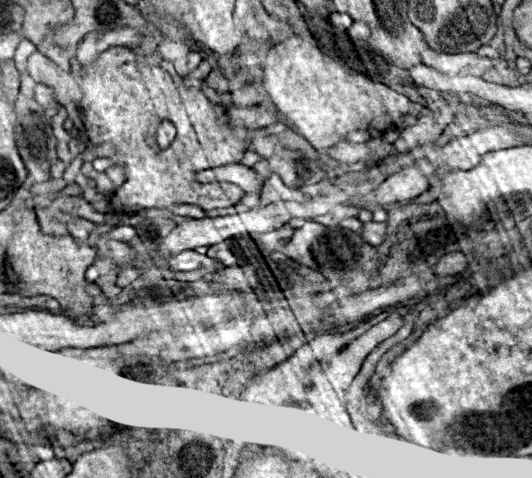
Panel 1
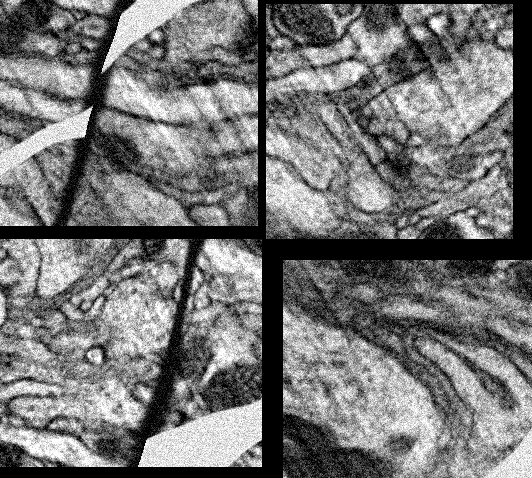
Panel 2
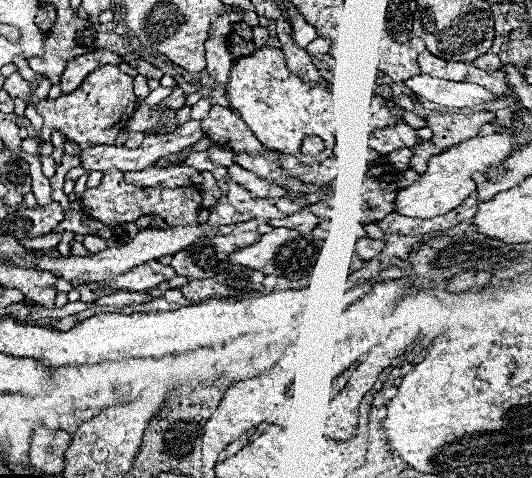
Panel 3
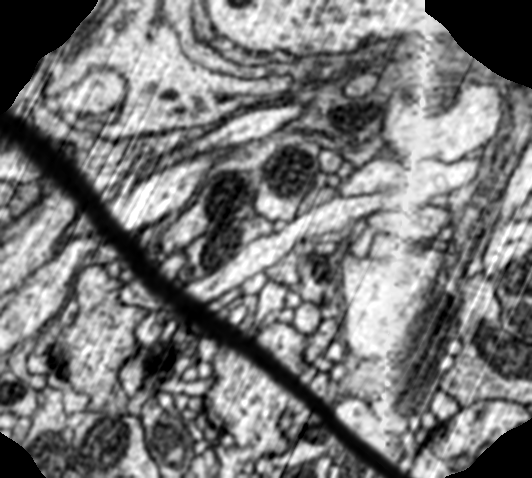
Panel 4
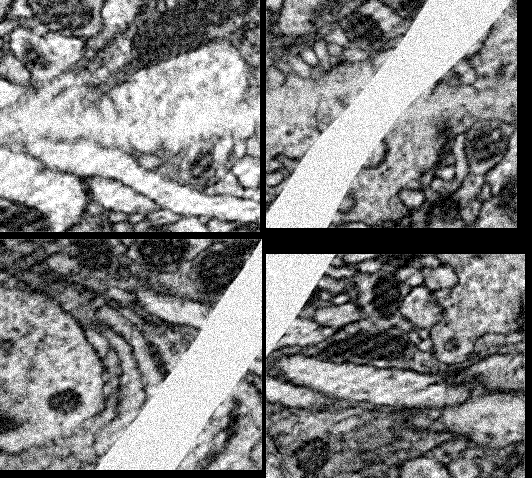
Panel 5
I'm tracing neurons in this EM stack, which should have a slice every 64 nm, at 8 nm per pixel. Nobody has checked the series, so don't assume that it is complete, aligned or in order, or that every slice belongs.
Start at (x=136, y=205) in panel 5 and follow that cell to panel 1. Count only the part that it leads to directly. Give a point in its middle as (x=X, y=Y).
(x=413, y=181)

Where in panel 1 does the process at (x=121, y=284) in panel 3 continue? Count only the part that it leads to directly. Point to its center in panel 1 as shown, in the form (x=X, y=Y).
(x=189, y=261)

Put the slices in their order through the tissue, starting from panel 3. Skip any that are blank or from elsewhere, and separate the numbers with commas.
3, 2, 1, 4, 5

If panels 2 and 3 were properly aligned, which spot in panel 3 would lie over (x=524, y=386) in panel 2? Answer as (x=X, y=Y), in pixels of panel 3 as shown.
(x=274, y=377)

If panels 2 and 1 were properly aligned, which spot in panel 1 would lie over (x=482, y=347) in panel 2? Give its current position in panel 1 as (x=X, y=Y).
(x=327, y=335)

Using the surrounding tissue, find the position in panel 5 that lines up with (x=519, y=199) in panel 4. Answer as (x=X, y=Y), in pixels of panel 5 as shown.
(x=20, y=76)

